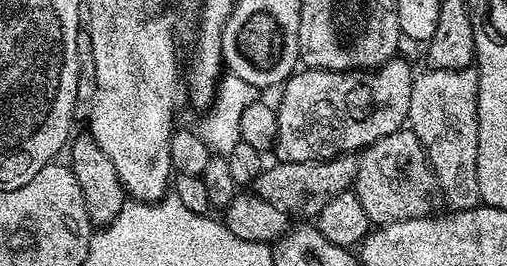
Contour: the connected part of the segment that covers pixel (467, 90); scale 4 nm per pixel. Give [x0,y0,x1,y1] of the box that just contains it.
[407,67,481,212]

